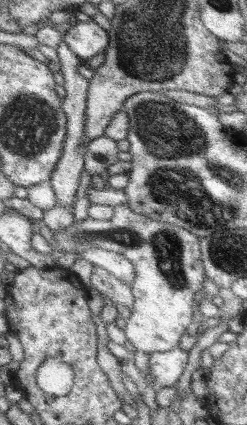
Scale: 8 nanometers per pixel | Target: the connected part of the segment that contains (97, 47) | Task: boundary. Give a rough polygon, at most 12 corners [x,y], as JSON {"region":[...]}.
{"region":[[77,21],[63,41],[82,62],[105,52],[107,30]]}

